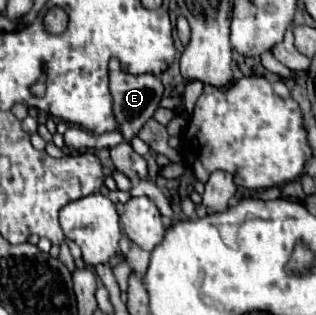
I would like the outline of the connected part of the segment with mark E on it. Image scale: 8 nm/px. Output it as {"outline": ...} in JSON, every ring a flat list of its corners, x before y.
{"outline":[[112,58,110,60,110,88,112,88,112,102,114,102,112,112,118,122,118,132,124,136,126,142,130,142,140,132,140,128,154,116,158,102,162,100,164,86,154,74,140,74,140,76,124,74,120,70,120,62]]}

